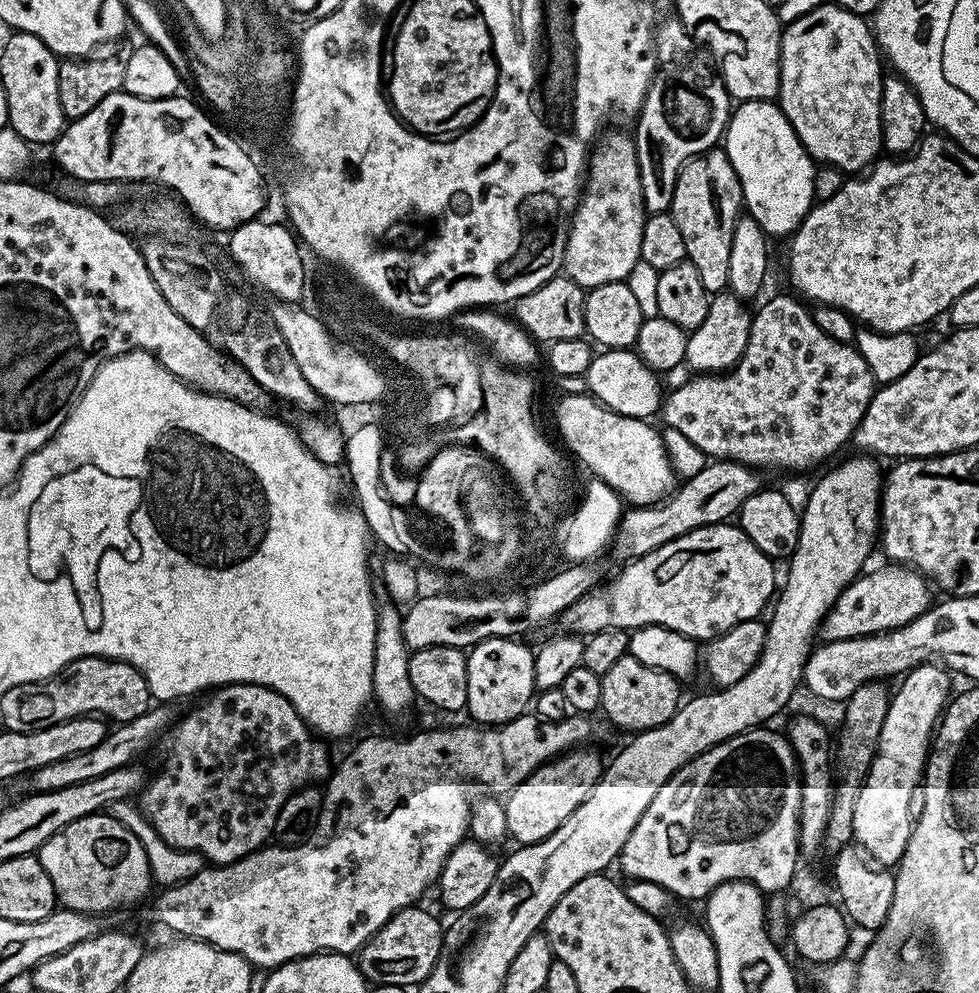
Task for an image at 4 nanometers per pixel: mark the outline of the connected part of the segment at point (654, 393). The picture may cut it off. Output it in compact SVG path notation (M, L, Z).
M609 348L593 355L586 379L587 391L610 411L640 420L652 418L655 412L657 415L661 411L661 377L644 365L635 351L626 348Z

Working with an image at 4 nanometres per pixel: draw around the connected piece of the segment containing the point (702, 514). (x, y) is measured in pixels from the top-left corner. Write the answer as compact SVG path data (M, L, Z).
M733 460L705 463L704 468L698 470L698 474L687 477L667 500L658 504L629 507L616 525L616 535L611 541L610 552L613 552L620 562L631 562L638 556L653 552L658 546L666 546L666 542L682 534L711 524L731 521L739 513L742 502L746 502L750 494L760 491L760 476L757 469Z

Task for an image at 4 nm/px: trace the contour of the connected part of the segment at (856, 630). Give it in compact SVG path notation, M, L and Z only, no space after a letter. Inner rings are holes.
M895 562L889 568L876 568L865 571L856 577L850 586L834 602L834 606L824 615L818 629L821 641L853 640L859 636L875 636L878 632L891 632L894 628L906 626L918 618L928 607L930 584L915 568Z

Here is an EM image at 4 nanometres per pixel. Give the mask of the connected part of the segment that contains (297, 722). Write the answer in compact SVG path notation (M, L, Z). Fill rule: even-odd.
M226 684L215 690L209 691L207 695L203 697L204 701L201 702L197 708L192 708L188 713L181 715L179 719L177 719L176 723L172 725L170 731L167 733L166 741L168 740L168 745L164 748L164 765L161 766L160 769L156 772L156 777L149 779L147 781L146 787L143 792L139 793L138 796L138 807L140 811L143 812L145 818L152 824L154 830L157 831L157 834L165 840L165 842L172 848L178 848L184 852L196 852L198 855L202 856L205 861L209 865L219 866L221 864L233 864L236 860L241 860L243 856L248 856L252 852L255 852L267 845L269 843L270 837L273 835L273 828L275 826L275 820L279 816L279 811L282 810L282 806L287 802L288 799L291 798L295 792L300 789L307 788L309 786L315 785L320 780L323 781L325 777L329 775L330 772L330 764L328 768L328 748L323 739L317 738L312 729L308 727L308 723L304 721L303 718L298 714L298 710L294 710L294 706L291 701L287 699L281 692L275 692L273 688L267 688L266 686L262 686L261 684Z

